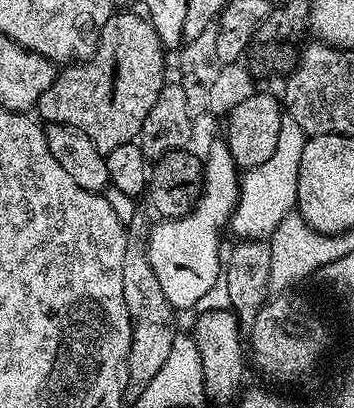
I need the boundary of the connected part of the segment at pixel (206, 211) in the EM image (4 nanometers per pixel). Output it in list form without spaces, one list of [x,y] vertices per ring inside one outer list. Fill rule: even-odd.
[[[222,140],[215,141],[203,161],[203,192],[194,209],[183,217],[160,220],[160,225],[150,226],[145,237],[149,267],[165,291],[165,299],[177,311],[194,310],[198,301],[216,282],[221,266],[218,263],[219,229],[226,230],[231,213],[239,198],[240,170],[233,155],[229,155]]]

